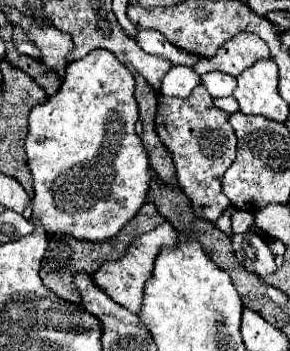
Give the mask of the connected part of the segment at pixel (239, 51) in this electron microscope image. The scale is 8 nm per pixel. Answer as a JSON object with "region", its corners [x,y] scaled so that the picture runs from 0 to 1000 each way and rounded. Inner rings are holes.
{"region":[[[817,94],[748,145],[728,168],[686,168],[669,199],[686,214],[714,202],[769,202],[797,214],[824,214],[838,197],[866,191],[886,168],[921,168],[928,134],[866,94]]]}

